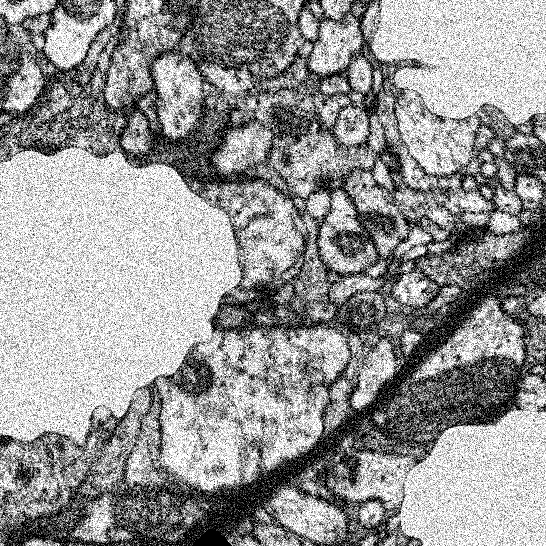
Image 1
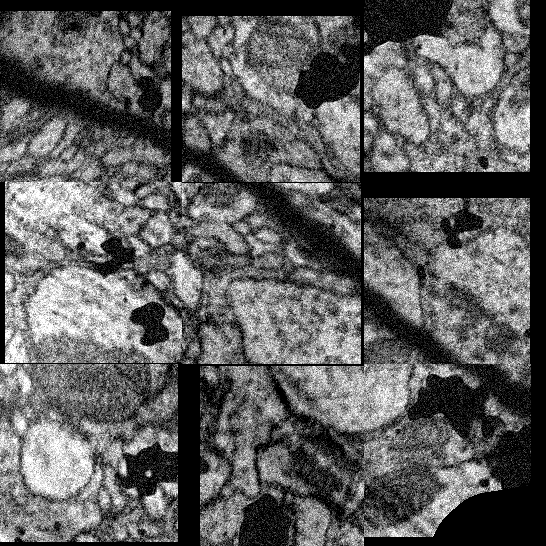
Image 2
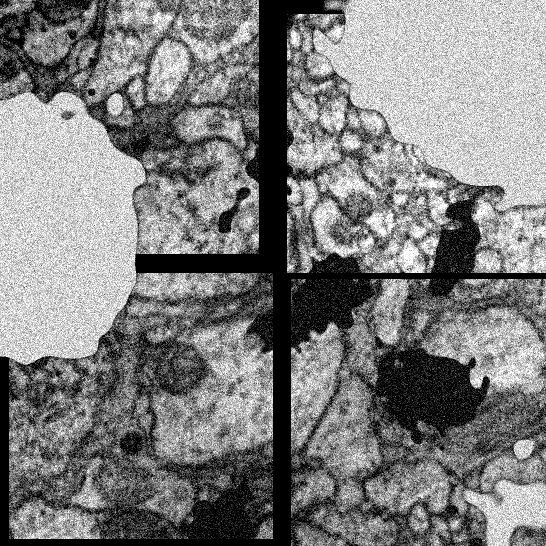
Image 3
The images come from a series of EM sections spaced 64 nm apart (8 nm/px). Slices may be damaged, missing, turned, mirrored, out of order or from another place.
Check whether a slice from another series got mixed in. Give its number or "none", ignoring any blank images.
none

